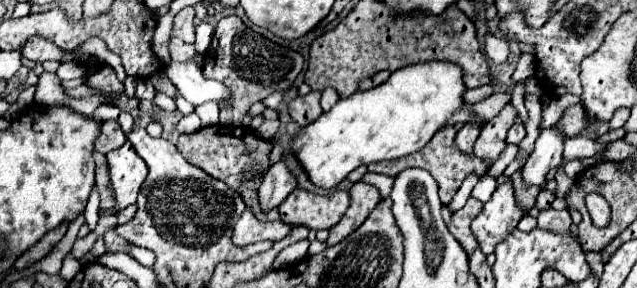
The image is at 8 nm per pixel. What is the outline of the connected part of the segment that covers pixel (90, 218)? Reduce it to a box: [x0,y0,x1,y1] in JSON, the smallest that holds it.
[85,186,99,231]

